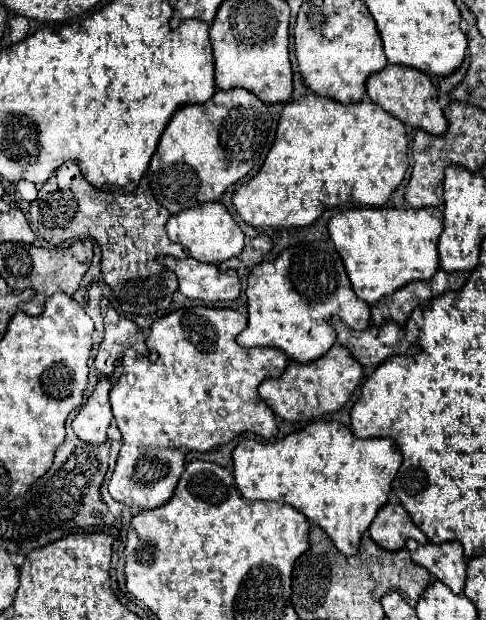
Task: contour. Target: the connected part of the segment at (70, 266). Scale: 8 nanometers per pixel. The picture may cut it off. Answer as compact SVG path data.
M91 239L75 241L65 251L25 245L25 255L29 255L29 263L33 263L33 271L29 271L29 279L33 279L33 289L35 289L35 297L29 301L29 309L31 309L29 315L39 315L43 311L45 299L51 297L53 293L63 291L65 295L73 295L77 291L81 277L89 269L89 259L93 257L93 243L91 243Z

